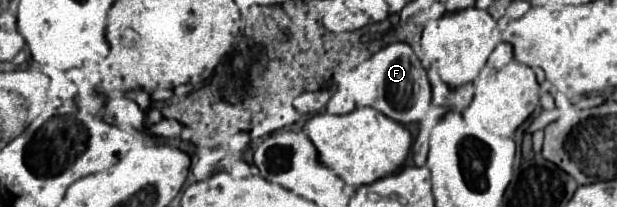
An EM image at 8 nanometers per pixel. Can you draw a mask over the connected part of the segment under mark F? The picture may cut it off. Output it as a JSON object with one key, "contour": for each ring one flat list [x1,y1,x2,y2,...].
{"contour":[[406,42,388,44,360,66,352,68,346,74,346,88,358,106,370,106,402,124,420,122,432,104,432,84,428,80,426,68]]}

